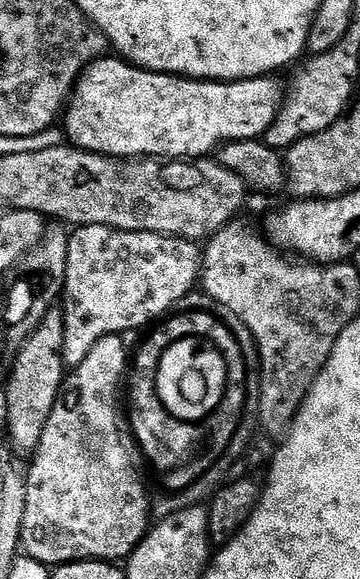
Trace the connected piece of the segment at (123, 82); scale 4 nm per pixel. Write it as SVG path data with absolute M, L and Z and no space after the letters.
M104 58L88 65L73 89L69 109L65 114L67 136L72 145L85 152L97 152L112 158L151 158L168 156L183 160L186 156L214 153L220 146L237 140L259 140L279 117L285 104L285 90L275 78L259 76L255 80L192 80L168 76L165 72L146 72L128 64L122 58Z

